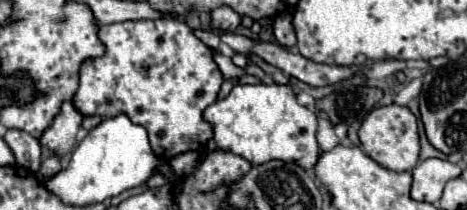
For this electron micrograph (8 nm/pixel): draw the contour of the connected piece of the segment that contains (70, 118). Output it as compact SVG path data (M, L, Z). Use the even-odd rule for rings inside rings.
M66 101L58 113L58 117L52 121L50 129L42 133L40 145L50 149L52 153L58 153L60 157L68 155L76 145L76 133L81 127L84 116L78 113L72 101Z

